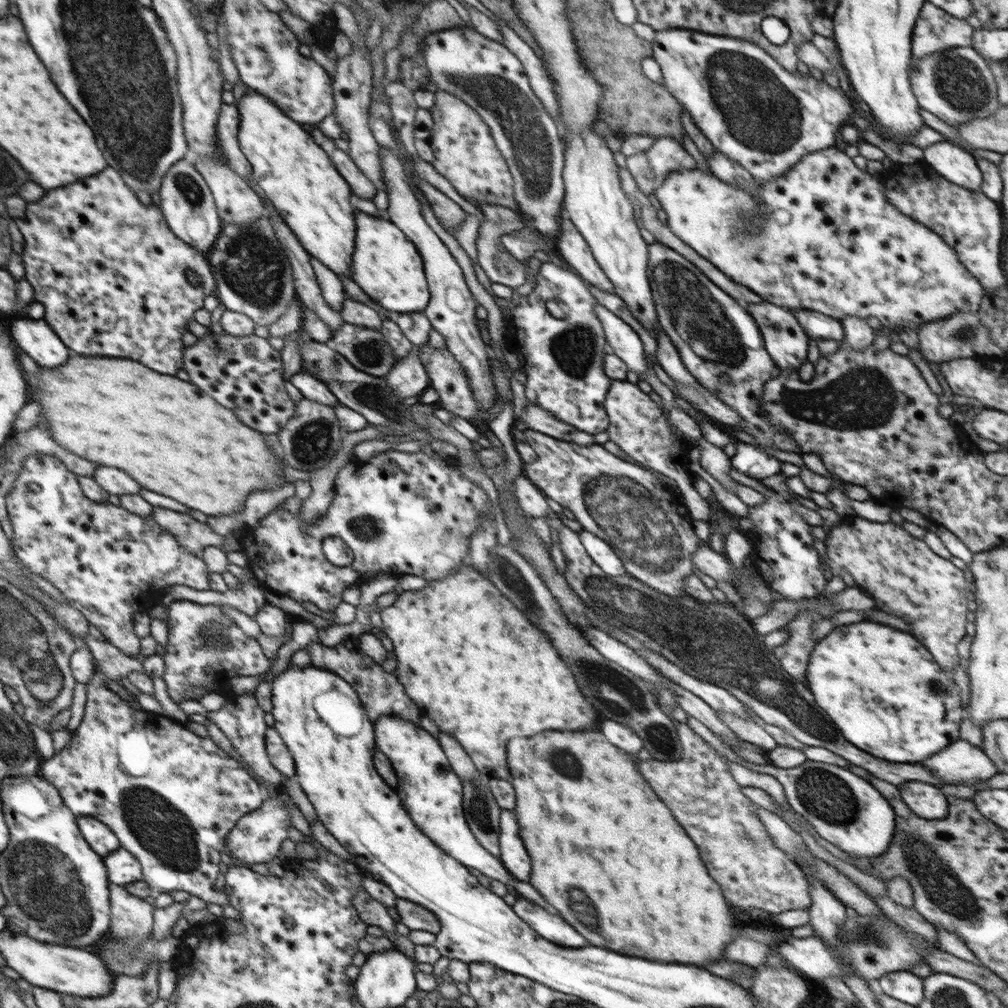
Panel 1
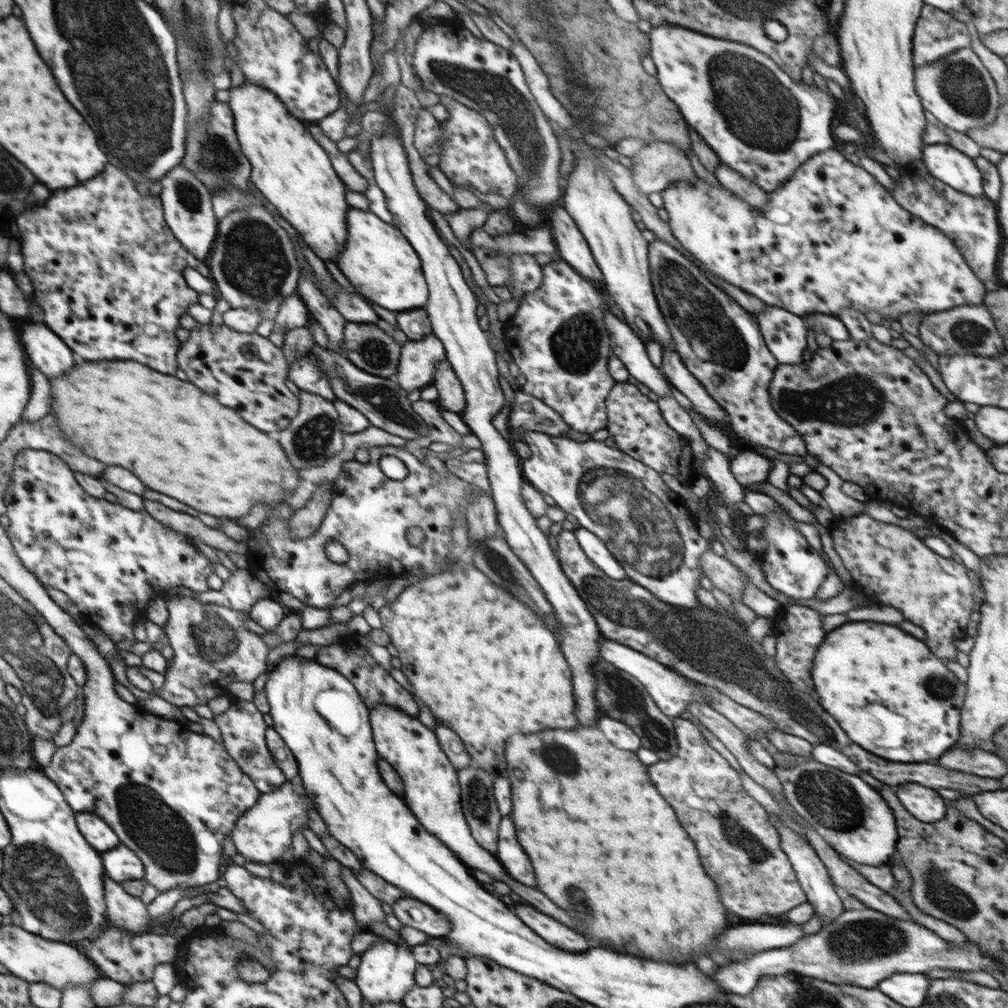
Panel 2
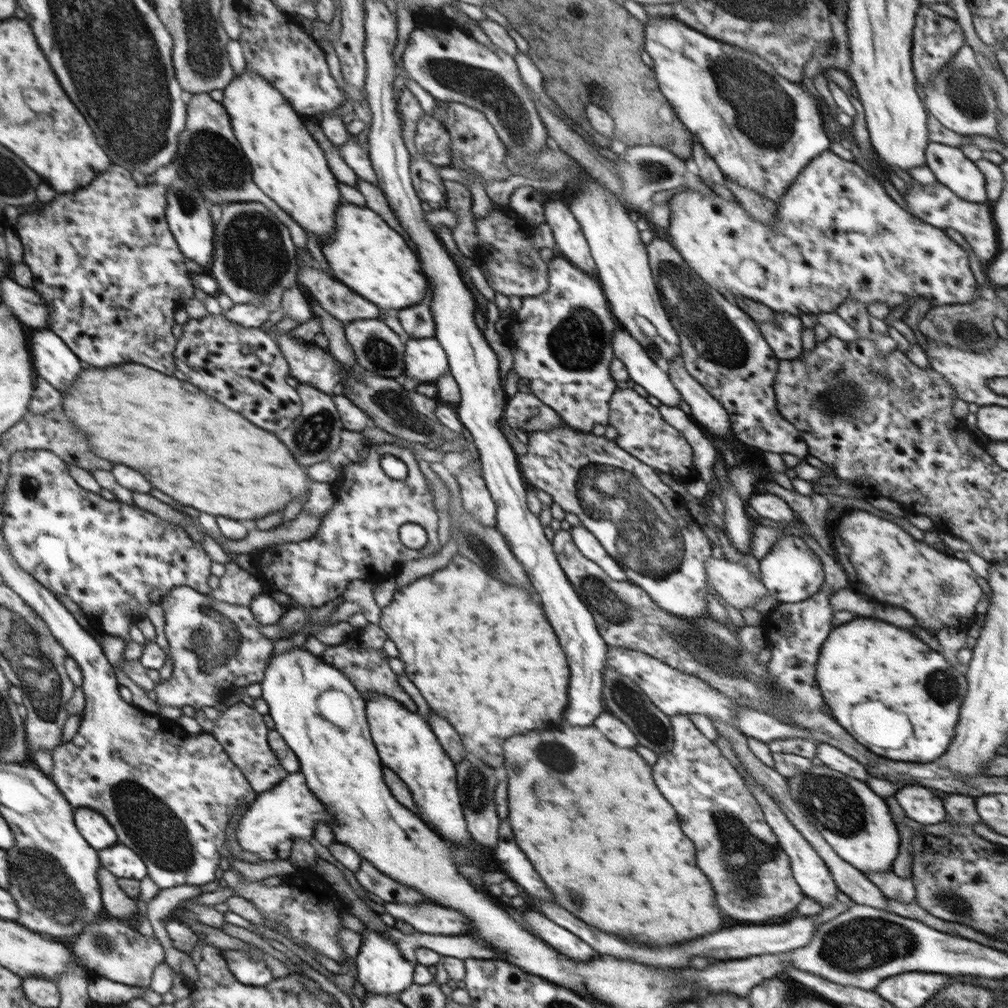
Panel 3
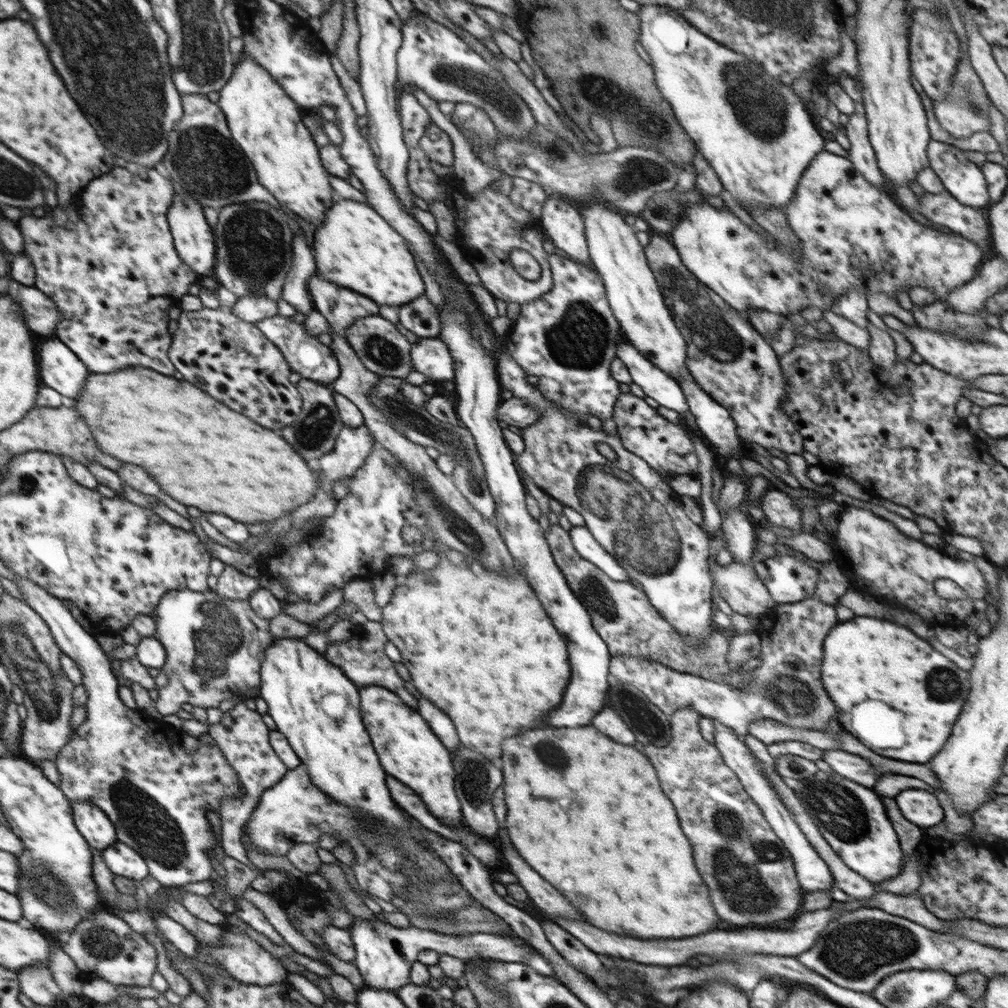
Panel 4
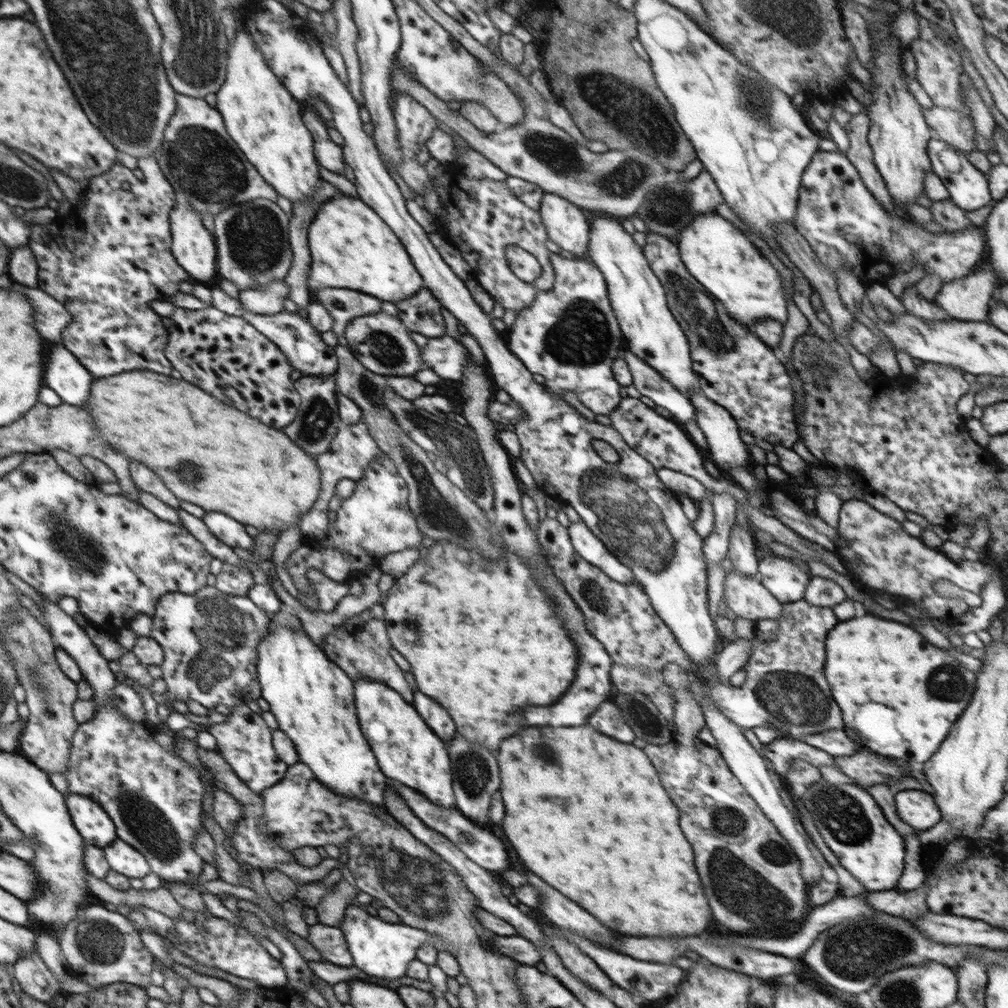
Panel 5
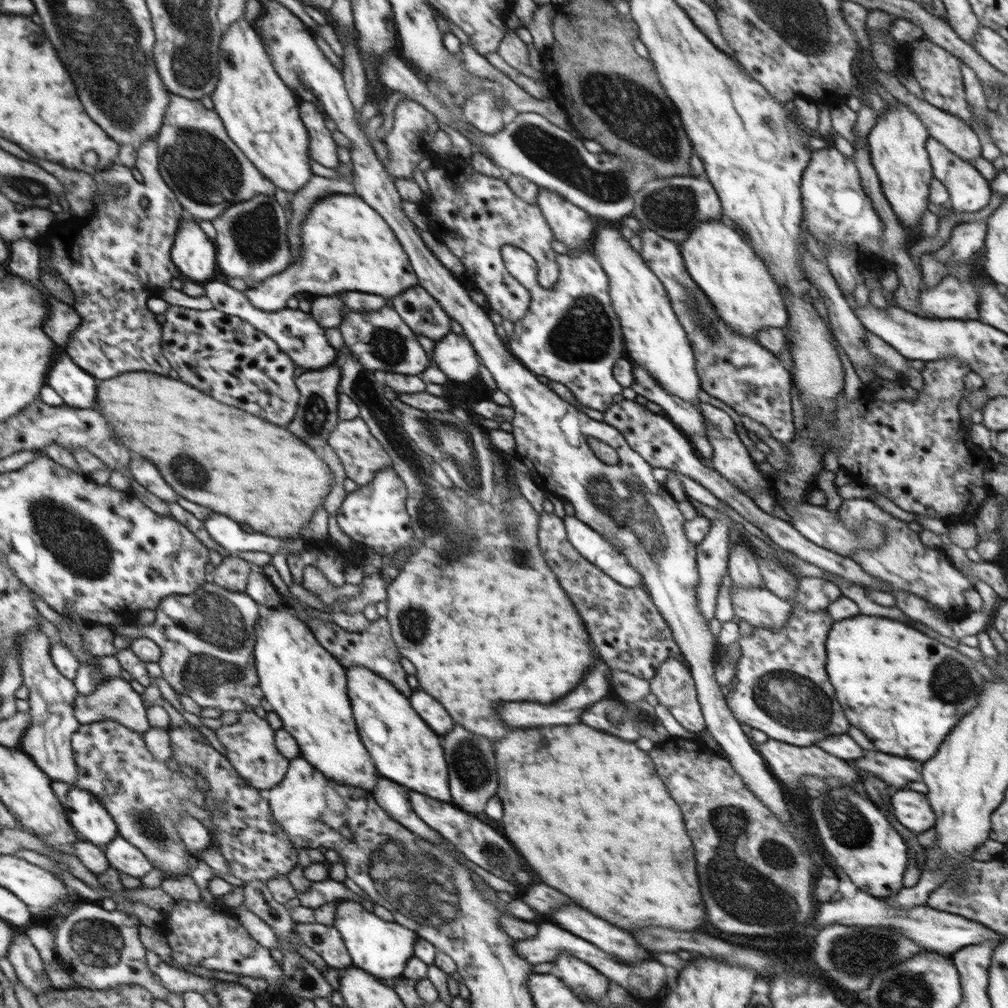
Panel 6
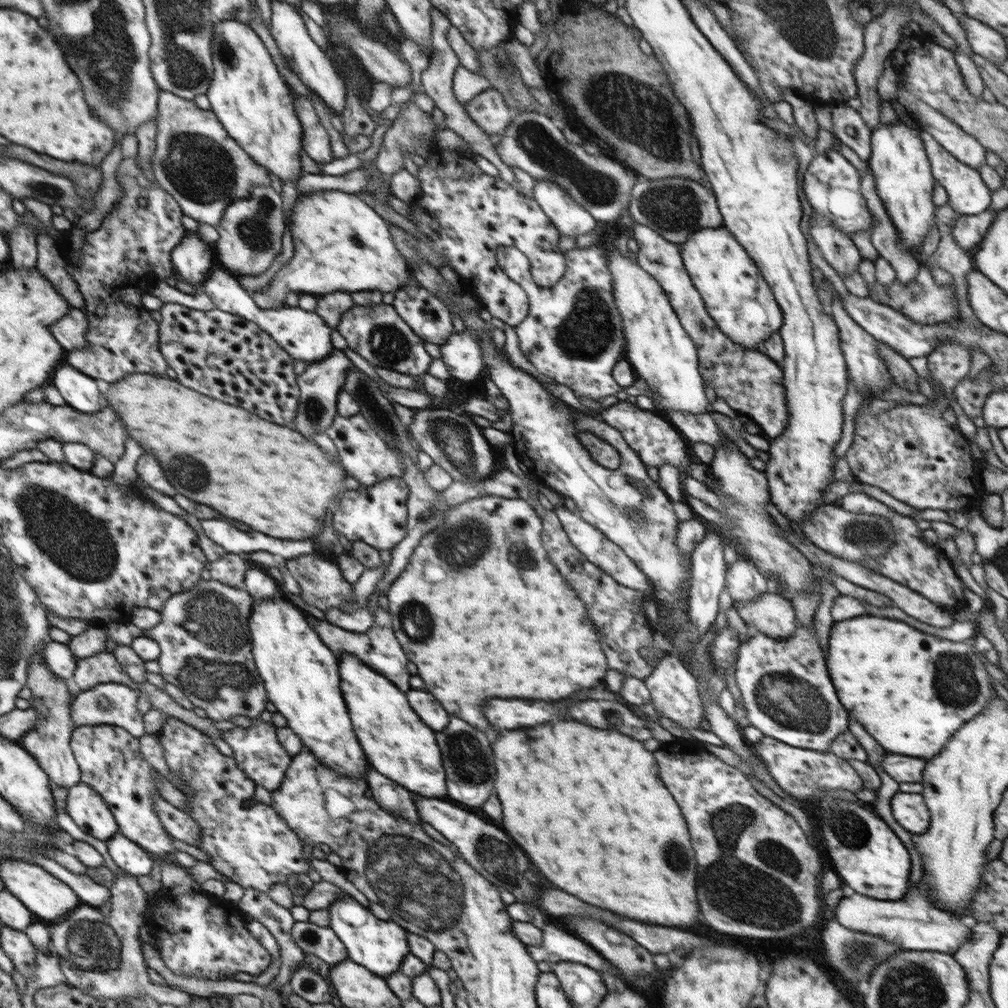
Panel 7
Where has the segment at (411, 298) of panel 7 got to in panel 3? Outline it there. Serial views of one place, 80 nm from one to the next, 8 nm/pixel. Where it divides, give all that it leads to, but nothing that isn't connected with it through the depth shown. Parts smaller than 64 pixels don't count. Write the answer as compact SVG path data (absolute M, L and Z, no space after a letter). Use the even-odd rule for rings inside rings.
M420 302L398 311L398 320L412 339L432 338L435 322L427 303Z

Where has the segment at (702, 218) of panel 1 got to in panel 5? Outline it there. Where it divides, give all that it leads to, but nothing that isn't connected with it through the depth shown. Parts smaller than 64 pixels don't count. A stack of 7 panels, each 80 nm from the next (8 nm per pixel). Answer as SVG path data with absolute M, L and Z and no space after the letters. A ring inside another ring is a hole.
M822 151L816 152L811 158L811 163L802 174L802 182L799 190L796 216L794 219L795 229L805 238L812 251L819 261L836 278L837 270L849 270L855 274L863 284L869 282L880 282L886 284L886 281L898 273L910 271L916 262L924 265L925 274L935 274L944 282L952 282L968 276L969 273L979 268L982 252L984 252L984 243L986 240L984 226L977 226L972 230L958 230L931 233L912 218L906 217L902 212L889 213L884 205L876 200L876 197L866 188L856 167L848 160L845 152ZM717 212L697 214L675 242L688 272L726 306L734 321L748 328L760 319L785 322L787 294L778 270L733 223ZM874 262L886 266L882 274L886 276L870 276L866 273L867 267Z

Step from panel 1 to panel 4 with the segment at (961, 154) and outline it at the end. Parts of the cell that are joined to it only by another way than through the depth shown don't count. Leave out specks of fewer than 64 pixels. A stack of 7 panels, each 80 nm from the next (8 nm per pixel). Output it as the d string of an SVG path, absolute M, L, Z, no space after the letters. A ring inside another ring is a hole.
M931 140L927 146L927 157L930 161L930 168L940 177L944 188L958 201L966 206L976 208L987 208L991 204L991 198L987 189L987 182L982 172L982 169L974 164L968 157L965 151L954 147L953 145ZM946 154L952 154L956 162L948 164L946 162Z

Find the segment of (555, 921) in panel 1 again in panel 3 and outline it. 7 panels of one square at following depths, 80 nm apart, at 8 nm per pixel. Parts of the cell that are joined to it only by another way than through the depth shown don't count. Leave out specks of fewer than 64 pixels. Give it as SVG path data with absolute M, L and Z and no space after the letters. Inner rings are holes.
M527 908L523 910L526 910L522 914L524 920L530 924L533 930L536 930L538 937L542 937L542 940L554 950L570 956L572 960L580 960L580 962L586 962L586 960L596 956L596 952L584 940L580 940L578 936L574 936L566 928L554 924L552 920L544 918L538 912L530 912Z

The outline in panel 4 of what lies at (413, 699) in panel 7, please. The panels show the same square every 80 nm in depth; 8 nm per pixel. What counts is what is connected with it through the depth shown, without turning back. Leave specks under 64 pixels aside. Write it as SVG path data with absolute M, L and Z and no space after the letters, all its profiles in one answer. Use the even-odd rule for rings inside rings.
M422 698L420 700L420 714L422 714L422 718L428 722L428 726L432 728L432 732L440 738L442 744L451 754L461 747L460 739L456 736L452 720L442 710L438 710L432 702L428 702L428 700Z

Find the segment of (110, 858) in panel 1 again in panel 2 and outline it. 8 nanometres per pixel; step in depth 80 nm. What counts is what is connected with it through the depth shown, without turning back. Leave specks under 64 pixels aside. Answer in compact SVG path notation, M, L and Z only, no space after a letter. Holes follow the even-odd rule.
M120 844L114 849L103 852L104 866L108 876L120 883L127 880L143 879L145 865L139 855L132 852L131 847Z

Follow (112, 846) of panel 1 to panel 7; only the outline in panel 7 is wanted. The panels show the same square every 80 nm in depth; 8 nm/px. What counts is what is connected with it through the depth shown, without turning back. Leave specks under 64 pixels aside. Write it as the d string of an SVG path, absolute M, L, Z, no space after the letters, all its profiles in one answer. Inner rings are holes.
M83 782L67 789L65 812L80 830L98 840L108 841L119 832L119 823L104 799Z

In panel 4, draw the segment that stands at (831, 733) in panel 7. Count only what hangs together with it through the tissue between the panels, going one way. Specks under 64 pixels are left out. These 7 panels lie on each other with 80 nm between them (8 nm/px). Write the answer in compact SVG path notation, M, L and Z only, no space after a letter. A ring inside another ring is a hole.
M808 597L800 602L776 605L769 616L760 618L760 623L756 628L761 641L759 656L762 659L762 665L756 667L752 676L748 677L750 680L748 690L738 690L728 683L720 684L693 674L681 673L662 663L650 662L646 657L611 656L609 674L616 677L618 682L631 684L641 690L664 714L670 716L681 708L692 708L702 717L714 719L733 728L741 738L746 736L750 722L756 722L762 718L770 718L770 720L776 720L778 723L782 722L797 729L825 730L826 725L838 718L836 708L821 681L824 638L836 624L838 624L838 619L835 606L830 606L814 597Z

